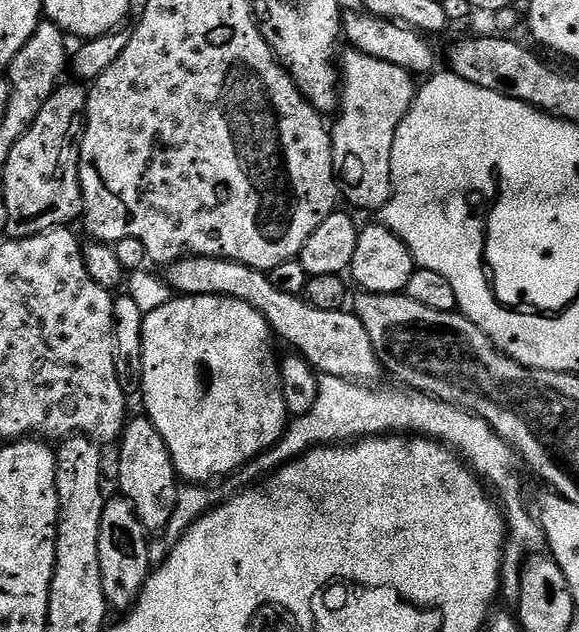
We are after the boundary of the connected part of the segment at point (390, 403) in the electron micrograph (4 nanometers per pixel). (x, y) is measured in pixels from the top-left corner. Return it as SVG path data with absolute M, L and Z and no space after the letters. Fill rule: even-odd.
M322 375L320 379L318 379L318 382L317 382L317 397L315 398L315 402L311 406L311 410L307 410L302 416L293 416L292 419L290 419L285 429L284 434L281 435L281 441L278 442L275 447L269 449L269 451L263 452L261 453L260 456L256 456L254 460L249 460L247 463L245 463L245 465L239 470L239 476L242 476L242 478L246 480L244 482L246 485L252 486L258 483L258 481L260 481L262 478L268 476L269 473L276 472L277 469L281 467L281 465L288 464L290 460L296 460L298 456L301 456L305 452L308 452L310 448L316 448L318 446L332 446L338 442L356 442L362 438L368 438L370 436L383 436L386 434L413 433L418 436L428 436L432 439L440 440L442 444L460 453L460 455L464 457L464 459L468 461L468 463L471 465L473 471L476 472L477 475L481 477L482 481L484 481L484 483L488 485L488 487L492 489L492 491L496 493L498 497L509 496L505 500L505 504L503 500L503 511L507 517L508 527L511 529L511 539L508 541L508 544L507 544L507 548L510 553L521 552L524 550L525 547L528 546L528 544L538 543L540 545L542 543L543 536L542 536L542 533L538 531L539 525L536 519L534 519L534 517L530 515L530 513L529 513L529 516L527 513L525 513L525 504L523 501L521 501L520 494L517 493L517 488L516 488L517 464L519 468L519 457L517 453L514 452L512 448L510 448L509 443L507 443L506 440L503 439L502 436L499 435L499 433L497 433L494 430L494 428L491 427L491 425L488 424L488 422L486 422L486 420L466 412L465 409L463 408L457 408L456 406L454 406L454 404L448 404L447 402L443 402L442 400L436 400L434 396L427 396L425 395L424 392L415 392L412 390L406 390L404 387L401 387L401 386L393 386L393 387L397 387L397 388L381 388L378 390L378 392L372 392L372 390L369 389L372 387L366 386L364 383L358 382L356 380L344 380L343 378L339 378L338 376Z

